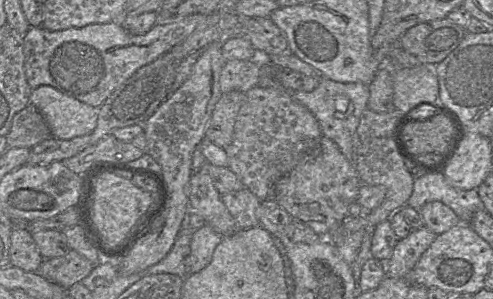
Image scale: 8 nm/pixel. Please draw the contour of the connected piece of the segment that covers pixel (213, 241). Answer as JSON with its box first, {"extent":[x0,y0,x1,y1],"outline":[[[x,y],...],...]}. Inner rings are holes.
{"extent":[189,224,223,274],"outline":[[[208,224],[192,234],[189,274],[203,270],[212,260],[213,253],[223,237],[216,233]]]}

